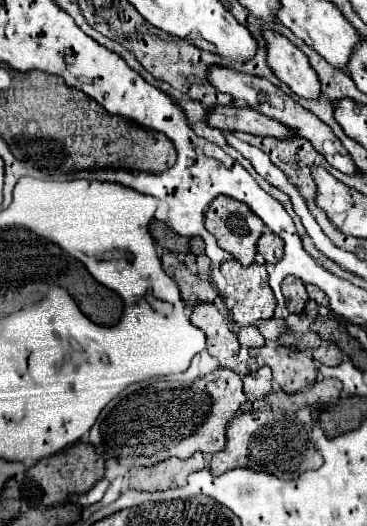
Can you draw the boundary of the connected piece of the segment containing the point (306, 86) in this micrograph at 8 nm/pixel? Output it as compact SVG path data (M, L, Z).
M264 29L262 37L266 41L266 63L272 73L296 95L306 99L320 97L320 81L306 55L292 41L272 29Z

